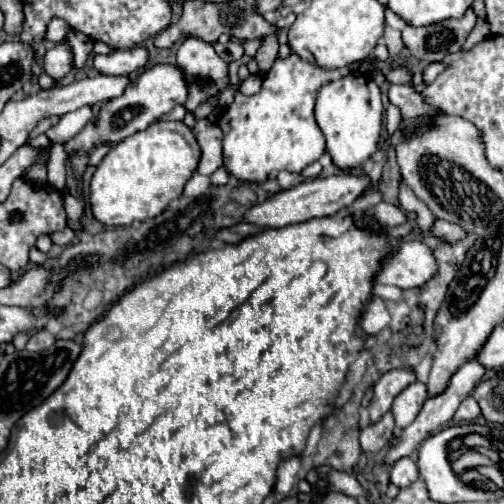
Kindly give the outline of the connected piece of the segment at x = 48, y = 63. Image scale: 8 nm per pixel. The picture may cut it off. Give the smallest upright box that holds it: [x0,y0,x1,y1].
[44,42,72,80]

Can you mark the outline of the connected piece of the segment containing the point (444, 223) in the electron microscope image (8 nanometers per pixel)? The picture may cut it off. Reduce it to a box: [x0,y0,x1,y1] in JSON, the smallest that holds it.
[430,218,466,244]

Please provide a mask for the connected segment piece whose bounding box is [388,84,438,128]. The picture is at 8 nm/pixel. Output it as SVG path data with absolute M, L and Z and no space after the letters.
M392 84L388 90L388 98L394 106L402 110L402 122L410 124L410 128L414 128L414 124L422 124L428 112L438 112L432 106L428 106L422 100L422 94L414 92L410 84Z

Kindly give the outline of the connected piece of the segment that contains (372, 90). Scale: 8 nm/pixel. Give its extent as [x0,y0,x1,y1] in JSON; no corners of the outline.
[316,74,382,170]

